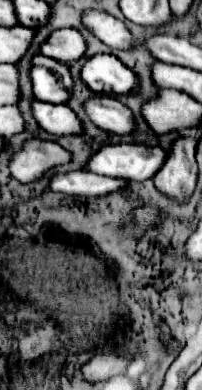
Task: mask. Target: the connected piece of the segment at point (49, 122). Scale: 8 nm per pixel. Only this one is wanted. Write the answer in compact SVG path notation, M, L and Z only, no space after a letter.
M34 100L32 102L32 116L38 126L50 134L78 134L80 120L66 104L48 104Z

